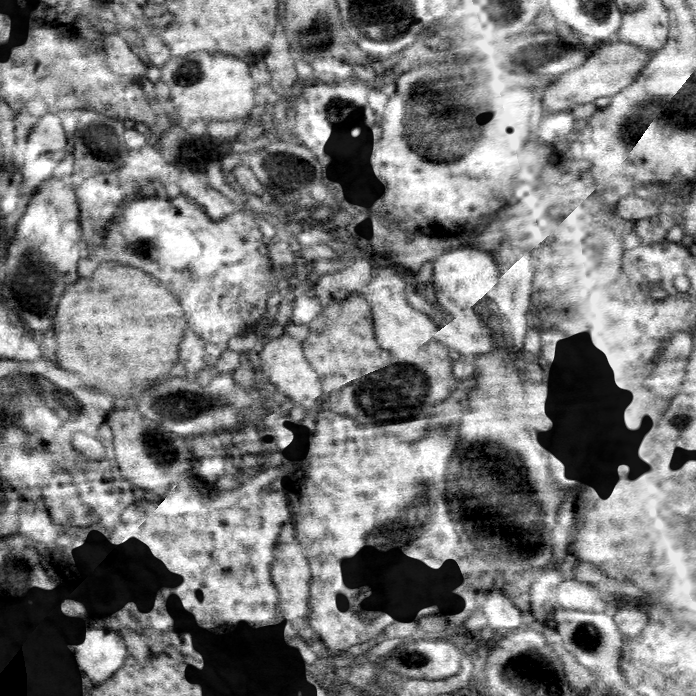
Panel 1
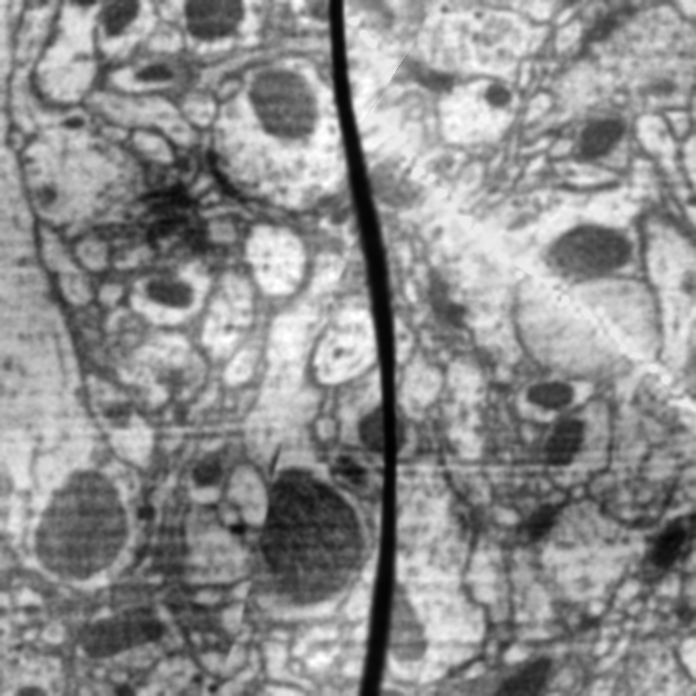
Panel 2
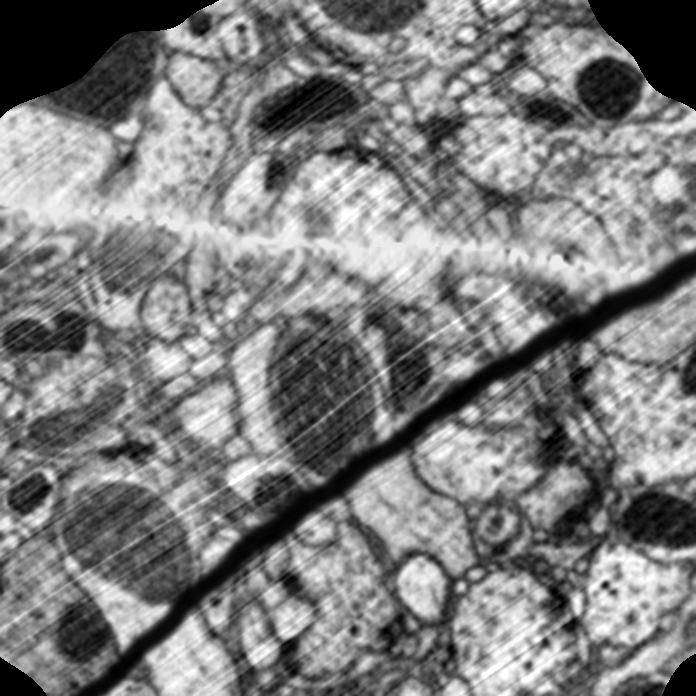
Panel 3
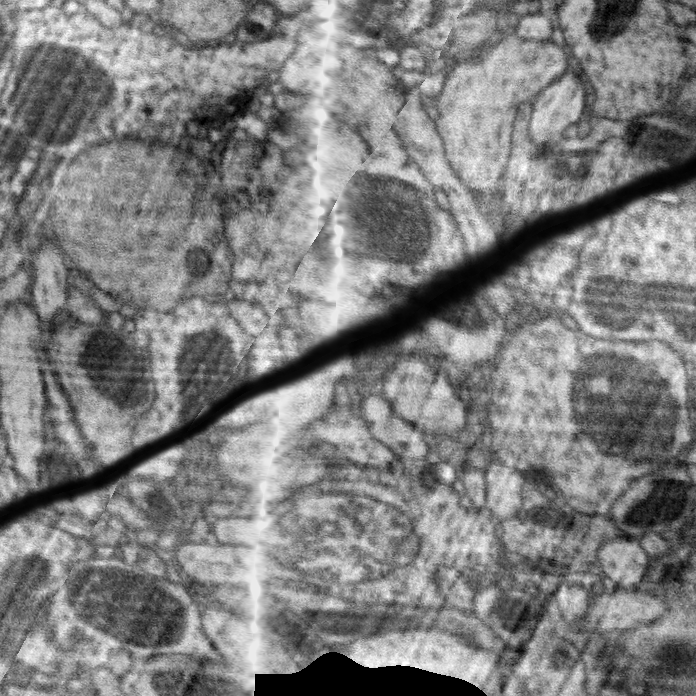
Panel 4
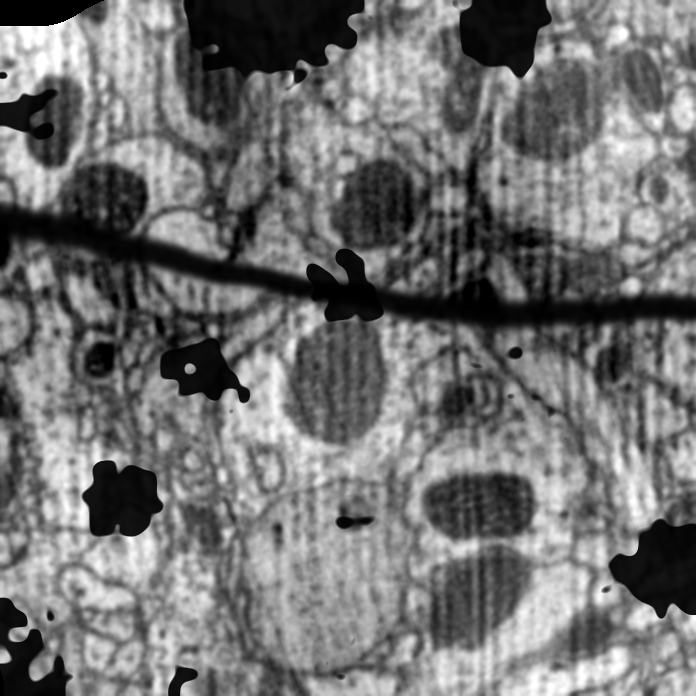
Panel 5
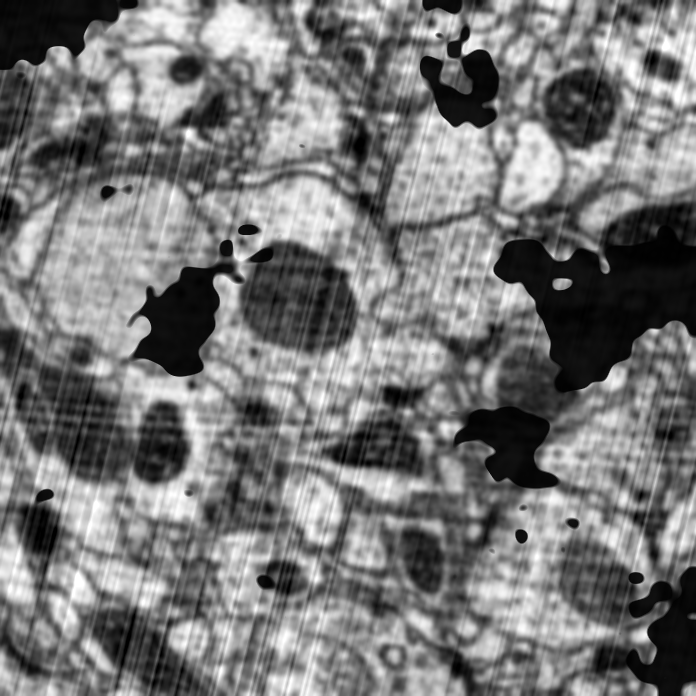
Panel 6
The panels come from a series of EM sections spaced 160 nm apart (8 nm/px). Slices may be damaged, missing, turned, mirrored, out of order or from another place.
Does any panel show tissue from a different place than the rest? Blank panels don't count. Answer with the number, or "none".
none

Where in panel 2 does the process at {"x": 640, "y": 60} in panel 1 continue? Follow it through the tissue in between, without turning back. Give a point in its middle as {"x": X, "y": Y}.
{"x": 156, "y": 112}

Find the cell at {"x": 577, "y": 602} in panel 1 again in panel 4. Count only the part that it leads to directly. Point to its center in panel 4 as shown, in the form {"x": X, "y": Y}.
{"x": 504, "y": 487}

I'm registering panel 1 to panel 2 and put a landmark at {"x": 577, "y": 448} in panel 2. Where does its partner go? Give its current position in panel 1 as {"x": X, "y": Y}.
{"x": 144, "y": 468}

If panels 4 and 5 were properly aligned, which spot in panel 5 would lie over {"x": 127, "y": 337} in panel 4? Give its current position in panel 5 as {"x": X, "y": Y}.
{"x": 433, "y": 590}

